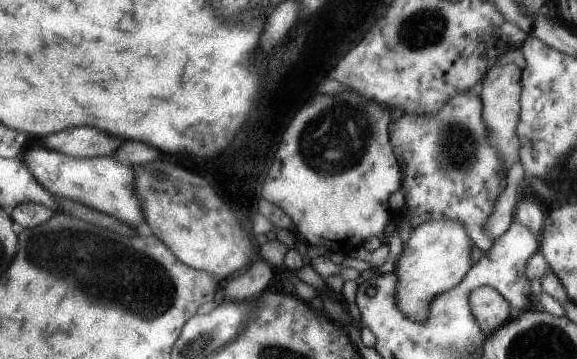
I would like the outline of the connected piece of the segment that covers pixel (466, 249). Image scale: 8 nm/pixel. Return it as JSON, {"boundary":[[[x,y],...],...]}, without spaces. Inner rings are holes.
{"boundary":[[[431,220],[420,223],[411,229],[411,235],[403,245],[397,268],[393,273],[397,276],[394,298],[398,308],[417,323],[429,318],[431,303],[442,291],[451,289],[465,277],[472,266],[472,241],[466,228],[457,220]]]}

